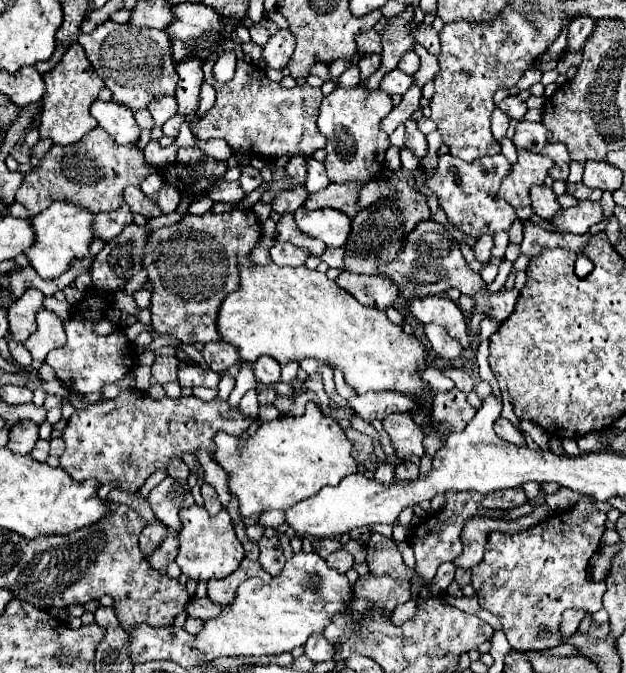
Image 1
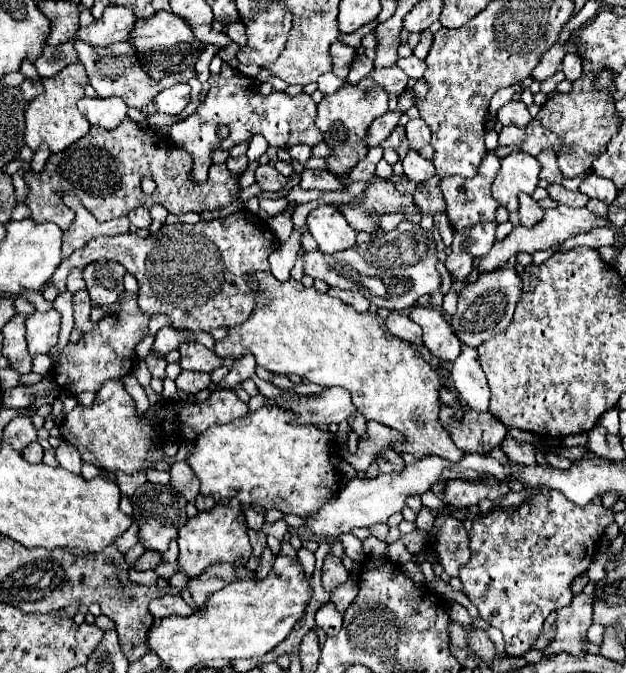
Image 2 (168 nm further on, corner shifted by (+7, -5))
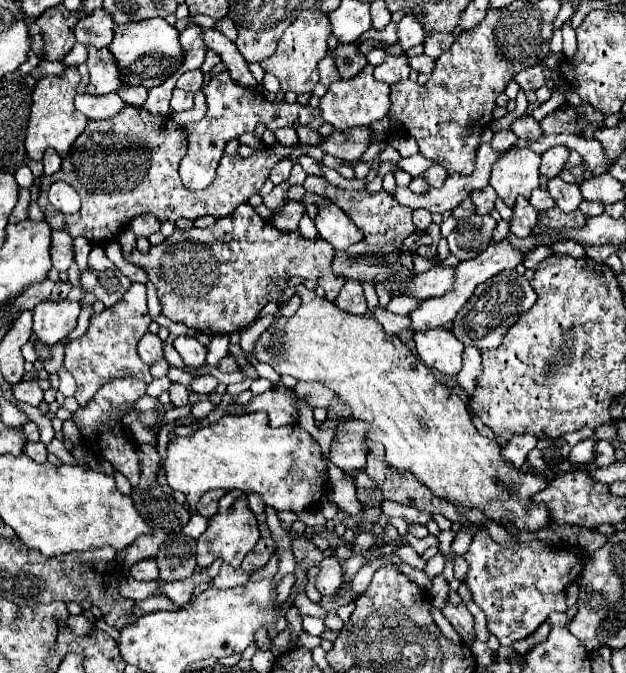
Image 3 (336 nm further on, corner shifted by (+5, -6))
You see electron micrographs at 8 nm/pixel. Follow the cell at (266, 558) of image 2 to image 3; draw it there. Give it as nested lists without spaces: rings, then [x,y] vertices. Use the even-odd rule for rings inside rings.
[[[222,564],[222,570],[220,570],[220,574],[214,578],[214,586],[216,588],[232,588],[232,586],[238,586],[238,584],[246,584],[248,580],[250,580],[250,576],[252,573],[244,572],[242,568],[238,568],[238,570],[232,570],[230,566],[226,566],[226,564]]]

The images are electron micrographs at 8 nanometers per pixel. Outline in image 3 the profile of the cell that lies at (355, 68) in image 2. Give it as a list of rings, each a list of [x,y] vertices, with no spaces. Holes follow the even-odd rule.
[[[340,44],[336,50],[330,50],[330,54],[334,54],[338,72],[346,80],[358,76],[368,66],[366,56],[358,50],[356,44]]]

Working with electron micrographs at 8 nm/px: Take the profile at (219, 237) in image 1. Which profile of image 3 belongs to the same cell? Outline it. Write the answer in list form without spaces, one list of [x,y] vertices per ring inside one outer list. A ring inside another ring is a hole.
[[[240,204],[230,216],[218,218],[214,226],[210,228],[190,228],[190,230],[180,230],[174,228],[174,232],[164,238],[162,244],[150,246],[148,252],[140,252],[138,248],[130,252],[122,252],[124,260],[130,264],[140,266],[146,274],[148,280],[156,286],[158,290],[158,300],[162,304],[162,314],[170,318],[172,322],[186,324],[188,328],[194,328],[198,332],[204,332],[208,336],[214,334],[230,334],[230,332],[240,332],[248,324],[252,324],[260,310],[270,302],[282,302],[282,296],[274,290],[268,288],[274,284],[278,278],[286,276],[300,276],[304,280],[310,280],[326,290],[326,298],[334,300],[336,294],[340,292],[342,284],[346,282],[340,276],[334,276],[330,270],[334,248],[326,240],[308,240],[300,232],[282,232],[274,228],[270,222],[262,220],[250,204]]]

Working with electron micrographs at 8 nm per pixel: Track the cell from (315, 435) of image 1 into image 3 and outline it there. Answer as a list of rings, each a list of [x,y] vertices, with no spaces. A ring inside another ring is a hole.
[[[252,412],[252,414],[242,414],[242,416],[228,414],[214,424],[200,428],[192,436],[172,440],[168,444],[164,470],[166,470],[168,486],[182,492],[190,506],[196,506],[204,492],[212,488],[222,488],[222,490],[242,490],[246,494],[256,492],[262,496],[264,504],[272,506],[274,510],[304,512],[310,506],[316,506],[322,500],[322,496],[326,496],[328,492],[326,488],[328,470],[322,460],[318,442],[300,424],[272,428],[268,424],[266,412]]]

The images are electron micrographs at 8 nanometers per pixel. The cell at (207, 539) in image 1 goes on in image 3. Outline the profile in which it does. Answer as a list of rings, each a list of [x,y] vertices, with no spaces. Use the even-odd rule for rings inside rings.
[[[230,490],[220,498],[218,504],[218,512],[214,516],[208,518],[208,528],[206,532],[196,540],[198,548],[196,548],[196,562],[198,568],[208,568],[214,560],[222,558],[226,564],[230,564],[232,568],[240,568],[242,560],[246,558],[246,554],[254,548],[254,544],[258,542],[258,522],[254,518],[254,514],[248,508],[248,500],[246,494],[242,494],[240,490]]]

